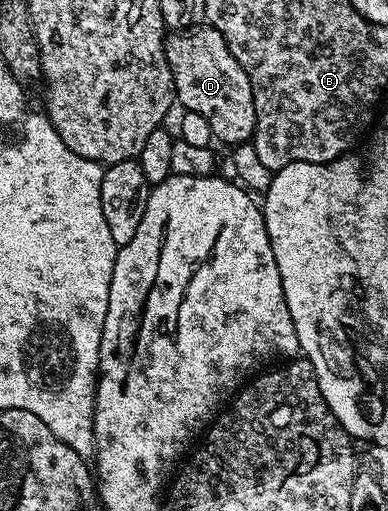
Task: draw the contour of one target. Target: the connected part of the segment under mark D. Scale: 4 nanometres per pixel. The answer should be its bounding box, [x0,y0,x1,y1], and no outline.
[166,24,256,148]

